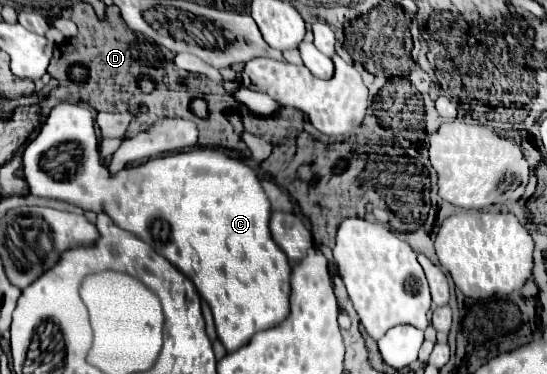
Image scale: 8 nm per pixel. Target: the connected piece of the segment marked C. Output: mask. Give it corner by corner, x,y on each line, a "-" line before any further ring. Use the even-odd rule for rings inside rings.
59,103
49,113
37,139
23,153
23,171
33,195
67,201
85,211
109,215
121,229
135,233
159,255
169,259
197,287
211,305
217,335
225,349
237,351
263,329
281,323
289,315
289,271
287,255
269,233
271,205
251,167
213,149
193,149
149,159
143,165
111,173
99,153
93,113
81,105

